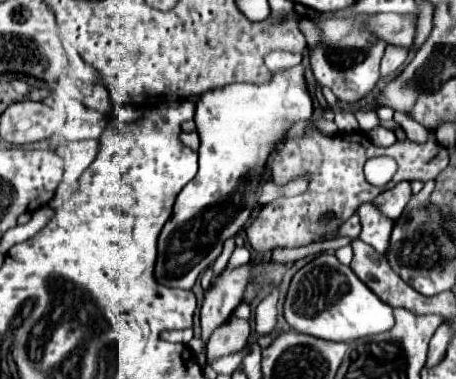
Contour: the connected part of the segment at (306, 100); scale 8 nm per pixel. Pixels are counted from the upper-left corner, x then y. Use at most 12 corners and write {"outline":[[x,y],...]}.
{"outline":[[304,67],[196,101],[198,175],[158,237],[192,289],[250,217],[260,173],[312,117]]}

